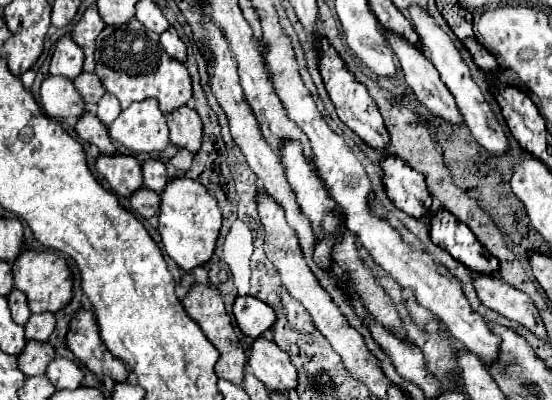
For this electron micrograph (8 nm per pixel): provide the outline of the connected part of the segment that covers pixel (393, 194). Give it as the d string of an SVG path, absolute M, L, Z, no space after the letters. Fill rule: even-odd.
M390 152L382 158L380 168L384 170L384 190L398 210L414 218L430 216L432 198L420 172L412 170L404 160Z

